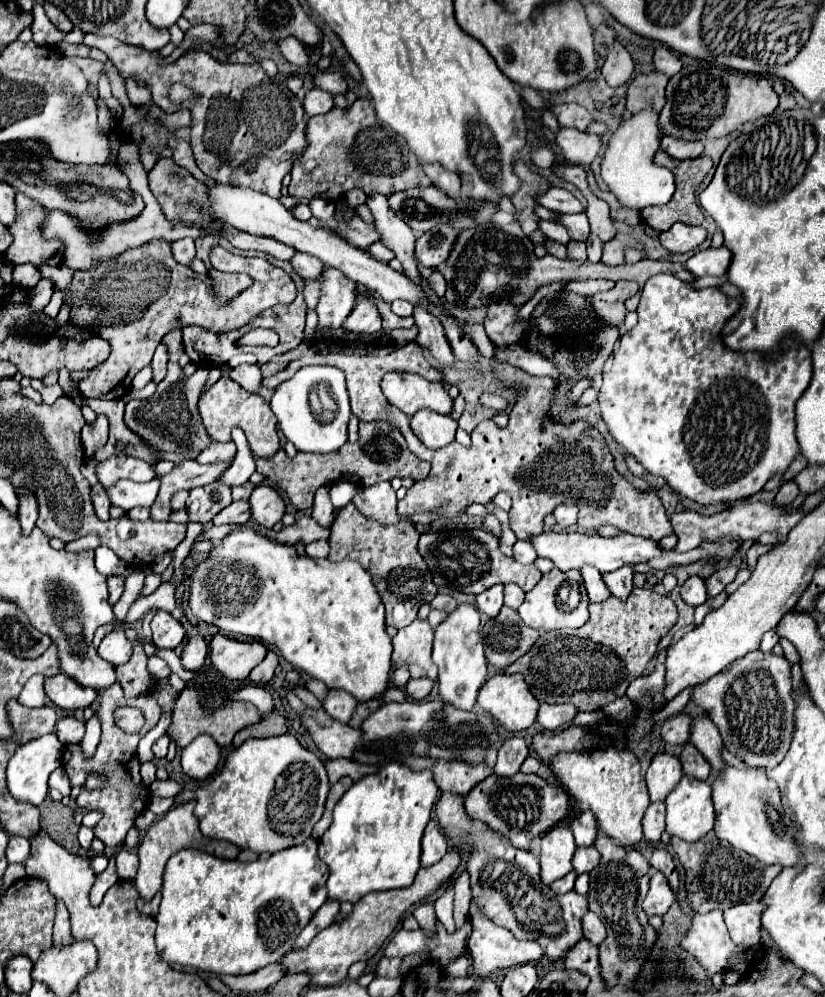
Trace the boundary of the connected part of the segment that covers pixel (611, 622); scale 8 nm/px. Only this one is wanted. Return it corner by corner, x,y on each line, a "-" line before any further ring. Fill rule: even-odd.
633,589
627,601
609,597
603,603
589,603
589,621
573,631
547,631
535,641
527,655
519,657
505,673
521,673
535,699
541,703
573,703
579,711
597,711
601,705
625,695
635,677
643,675
649,659
655,655
661,637
677,623
677,607
667,595
659,595
651,589

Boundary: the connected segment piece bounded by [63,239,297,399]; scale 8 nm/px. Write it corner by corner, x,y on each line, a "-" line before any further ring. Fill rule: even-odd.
159,239
129,249
117,255
117,259
97,263
93,271
75,271
67,295
63,297
63,303
69,303
69,321
73,327
95,331
95,335
101,335
113,347
109,361
79,381
81,395
121,399
131,389
131,379
135,373
151,363
155,347
171,327
201,325
215,331
235,329
245,325
255,315
261,315
267,307
291,303
297,295
291,277
283,269
273,267
267,259
253,257
253,275
249,277
253,279
253,285
231,303
221,305
221,301
215,299
215,293
211,291
211,279
197,275
189,267
177,263
169,243
-
149,263
155,263
151,277
-
161,267
165,267
165,271
-
161,273
165,273
163,279

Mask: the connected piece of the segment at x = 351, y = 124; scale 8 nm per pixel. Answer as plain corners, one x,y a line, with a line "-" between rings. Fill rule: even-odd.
357,99
347,111
343,109
333,109
325,115
315,115
309,119
307,123
307,149
303,153
301,159
297,159
293,163
291,169
291,197
295,199
305,199
305,203
309,203
315,197
327,199
327,201
339,201
341,195
345,195
349,189
359,187
365,193
383,193
383,195
393,195
397,191
405,191
411,187
427,187
433,185
431,179
423,173
421,165
417,163
417,159
413,159
413,151
409,151
405,139
401,139
401,135
393,133
389,127
385,129
385,125
377,123
373,105
367,99

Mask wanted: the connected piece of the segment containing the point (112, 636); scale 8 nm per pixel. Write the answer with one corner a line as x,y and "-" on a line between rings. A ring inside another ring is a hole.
117,627
113,629
107,637
103,637
97,653
99,657
103,657
105,661
109,661
111,665
121,665
129,659
133,647
125,635
125,629
123,627

